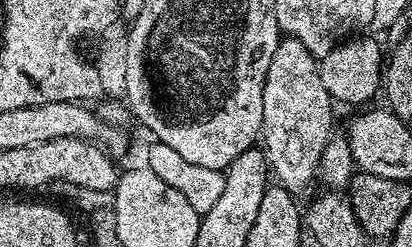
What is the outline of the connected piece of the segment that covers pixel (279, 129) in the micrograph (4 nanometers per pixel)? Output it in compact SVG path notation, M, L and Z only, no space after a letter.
M281 38L264 82L260 137L275 180L292 194L302 194L319 172L322 150L334 133L332 107L334 101L322 83L317 58L297 39Z

